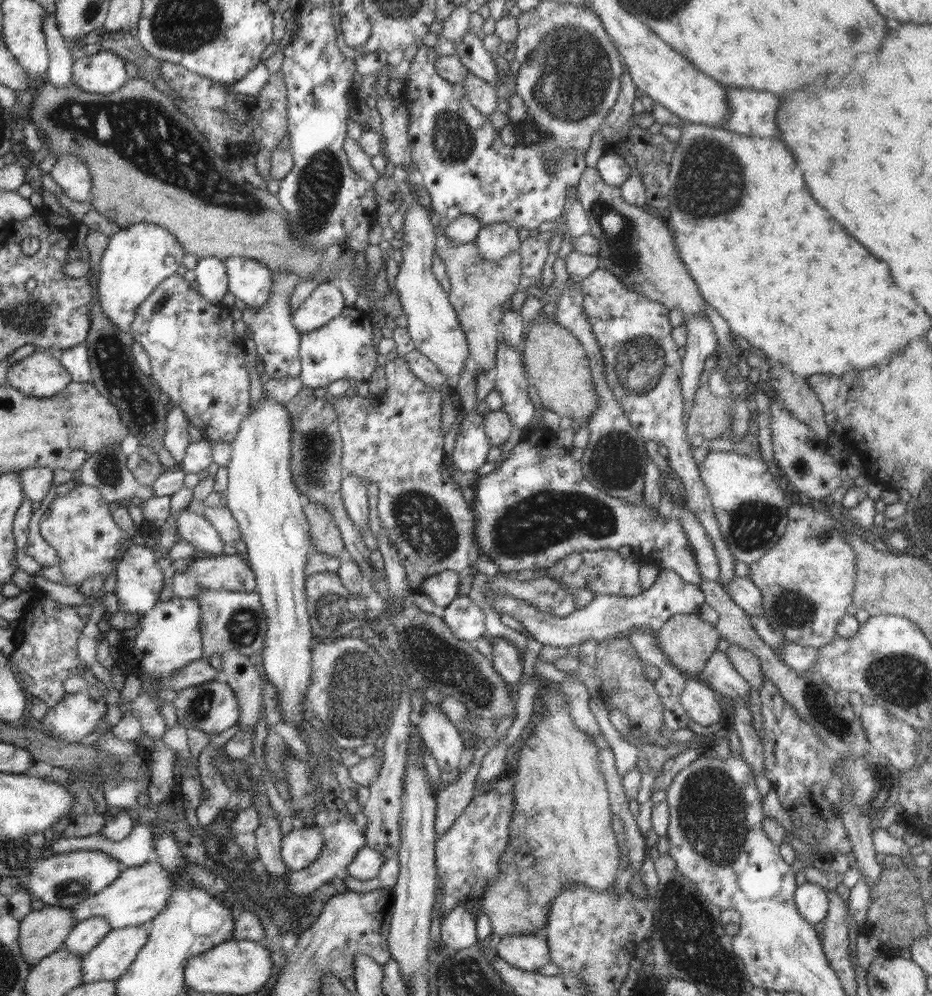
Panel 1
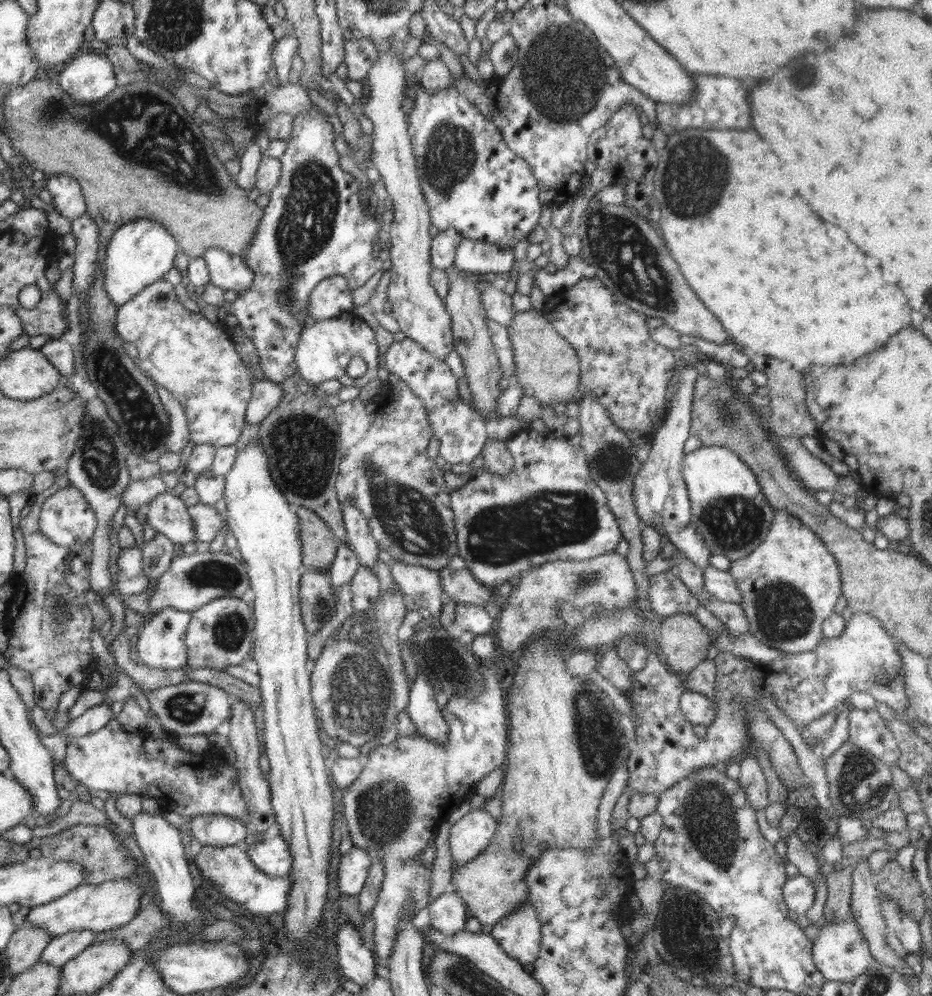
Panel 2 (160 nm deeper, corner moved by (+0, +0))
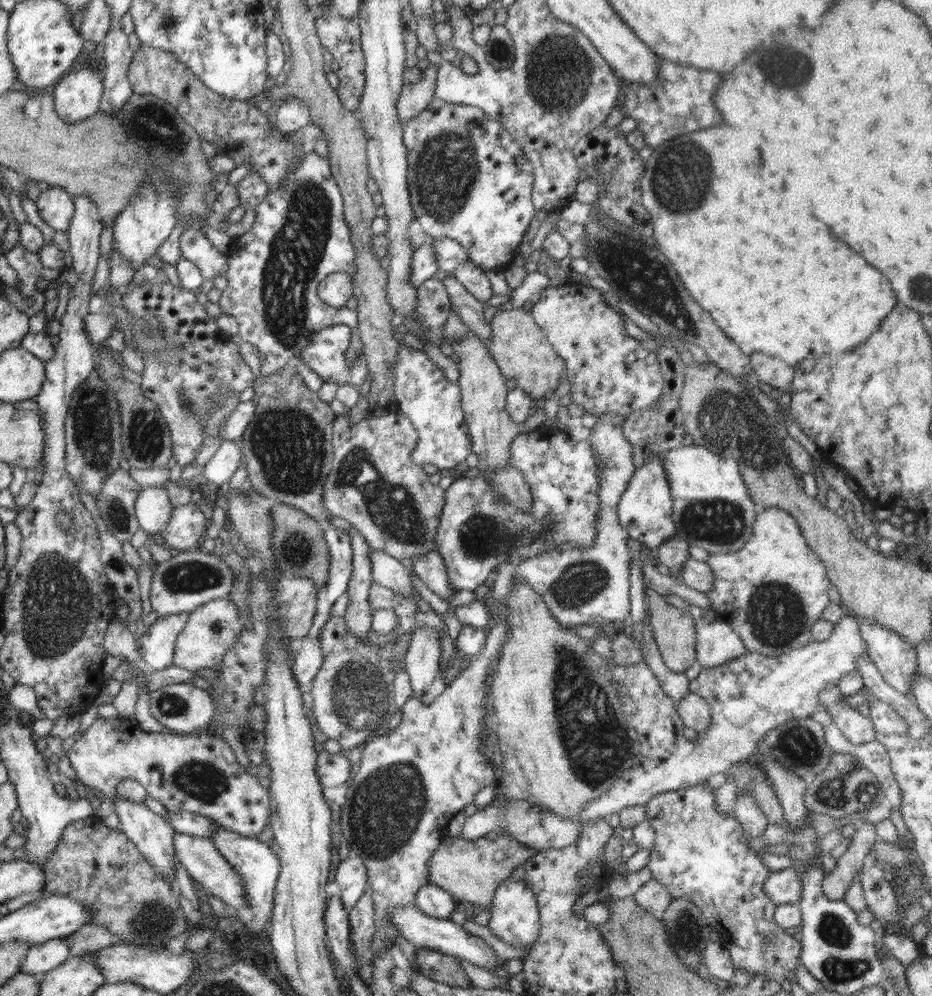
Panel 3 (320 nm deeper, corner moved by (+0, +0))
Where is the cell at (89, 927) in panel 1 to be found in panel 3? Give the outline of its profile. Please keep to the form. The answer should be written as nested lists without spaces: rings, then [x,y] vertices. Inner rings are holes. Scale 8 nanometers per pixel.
[[[65,937],[36,943],[28,949],[20,972],[42,979],[46,972],[58,968],[69,956],[69,942]]]

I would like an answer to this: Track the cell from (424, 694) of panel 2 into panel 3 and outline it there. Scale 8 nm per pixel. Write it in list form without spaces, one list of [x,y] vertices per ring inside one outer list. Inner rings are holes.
[[[415,628],[412,632],[402,667],[410,678],[412,696],[420,699],[438,676],[440,639],[439,633],[428,628]]]

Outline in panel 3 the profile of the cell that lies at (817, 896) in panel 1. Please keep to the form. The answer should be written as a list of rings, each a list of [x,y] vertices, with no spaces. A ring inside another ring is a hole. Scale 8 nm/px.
[[[793,867],[772,872],[764,883],[764,893],[768,895],[768,899],[772,899],[776,906],[798,904],[802,900],[802,892],[803,885]]]

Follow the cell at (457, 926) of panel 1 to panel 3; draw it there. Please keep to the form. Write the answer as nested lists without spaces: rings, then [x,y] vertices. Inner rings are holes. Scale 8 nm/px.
[[[434,883],[423,885],[416,892],[416,907],[427,916],[449,919],[450,914],[456,912],[455,902],[457,900]]]

